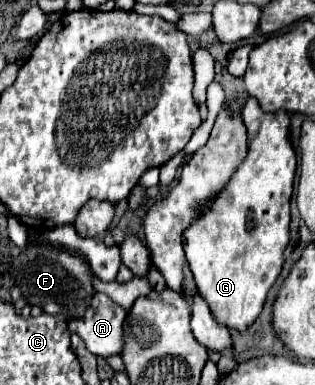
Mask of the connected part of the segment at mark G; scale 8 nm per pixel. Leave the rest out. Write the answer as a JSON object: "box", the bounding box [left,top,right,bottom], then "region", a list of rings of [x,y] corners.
{"box":[183,99,297,331],"region":[[[249,99],[241,111],[243,121],[249,133],[249,153],[247,159],[239,165],[235,177],[231,177],[229,185],[217,195],[213,207],[207,207],[189,229],[183,233],[183,247],[187,255],[187,263],[193,271],[197,293],[209,305],[213,317],[235,331],[245,331],[261,313],[263,303],[267,299],[269,289],[277,281],[283,269],[283,251],[289,243],[289,201],[293,195],[295,171],[297,171],[297,155],[289,143],[289,113],[265,113],[257,105],[255,99]]]}

